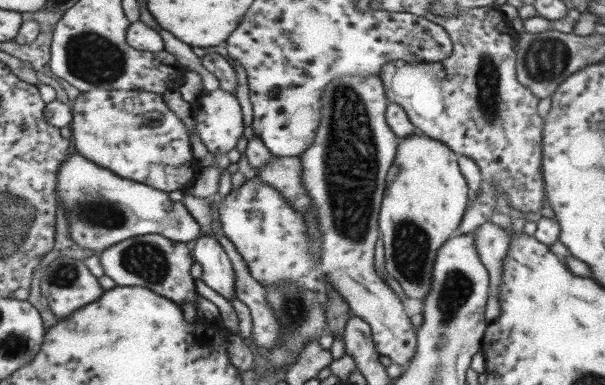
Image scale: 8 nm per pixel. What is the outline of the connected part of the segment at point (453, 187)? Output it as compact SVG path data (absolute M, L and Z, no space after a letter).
M416 134L403 137L395 161L387 173L378 217L378 229L383 233L386 273L399 282L409 299L422 302L433 286L433 265L437 252L460 226L469 202L467 180L457 164L458 154L430 138Z

